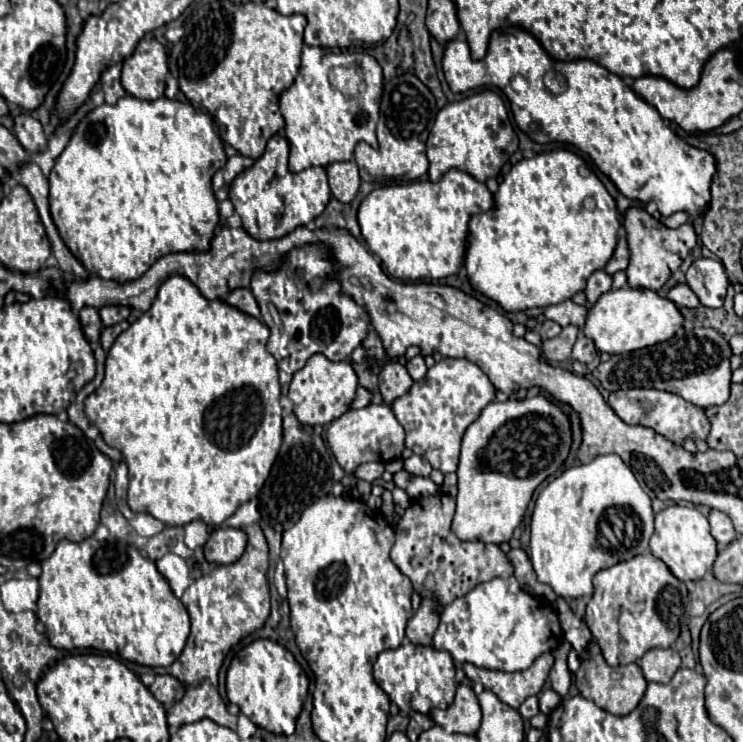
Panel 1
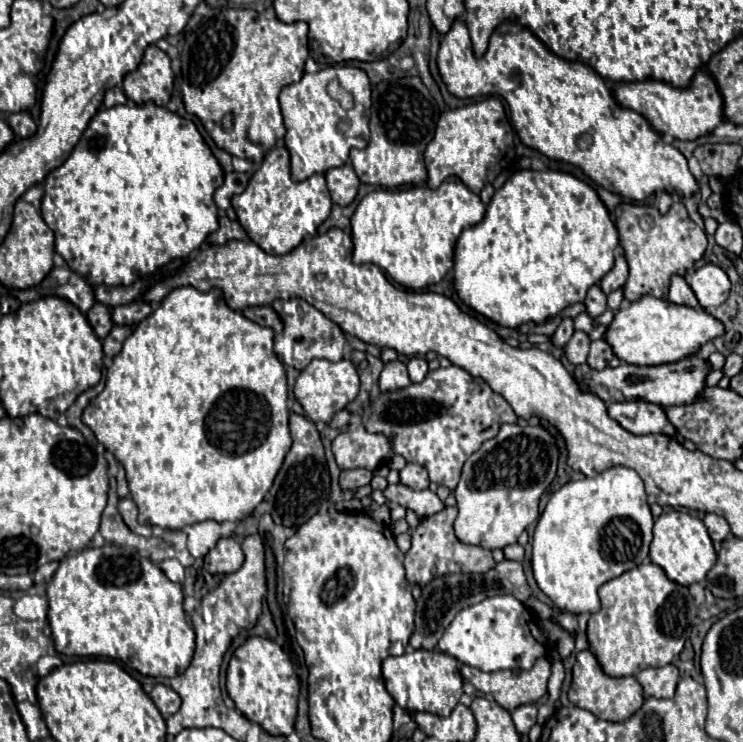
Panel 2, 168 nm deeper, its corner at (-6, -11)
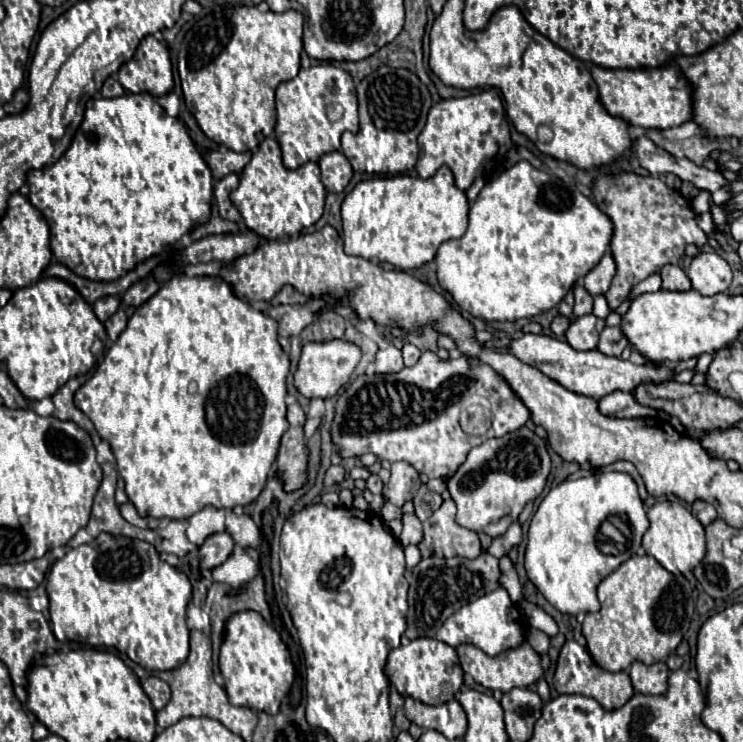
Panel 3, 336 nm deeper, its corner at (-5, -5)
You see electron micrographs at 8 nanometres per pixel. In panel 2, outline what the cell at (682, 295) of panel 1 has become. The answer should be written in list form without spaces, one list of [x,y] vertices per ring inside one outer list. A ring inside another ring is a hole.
[[[672,275],[670,279],[670,291],[668,291],[668,301],[676,305],[688,305],[688,307],[698,307],[698,299],[690,285],[684,281],[680,275]]]

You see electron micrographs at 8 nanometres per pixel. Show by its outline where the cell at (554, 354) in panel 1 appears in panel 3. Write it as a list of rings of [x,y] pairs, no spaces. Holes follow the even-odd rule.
[[[595,315],[577,317],[569,325],[569,329],[565,333],[565,339],[577,351],[595,349],[597,347],[597,341],[599,341],[599,319]]]

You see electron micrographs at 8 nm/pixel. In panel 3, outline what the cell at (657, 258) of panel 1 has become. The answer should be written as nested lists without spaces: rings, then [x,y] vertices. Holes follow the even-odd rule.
[[[621,173],[617,177],[603,175],[593,183],[593,193],[595,193],[595,203],[599,205],[599,209],[615,225],[611,251],[613,251],[613,257],[615,257],[615,263],[617,263],[617,273],[613,277],[611,289],[605,293],[611,309],[617,309],[625,301],[625,297],[627,297],[627,293],[631,291],[633,285],[637,285],[639,281],[647,279],[653,273],[659,273],[661,267],[667,265],[667,263],[677,265],[679,257],[685,255],[685,247],[689,243],[695,243],[699,247],[703,247],[707,243],[707,235],[697,225],[691,203],[679,191],[669,189],[663,183],[663,179],[659,179],[659,177],[639,177],[639,175],[633,175],[633,173]]]

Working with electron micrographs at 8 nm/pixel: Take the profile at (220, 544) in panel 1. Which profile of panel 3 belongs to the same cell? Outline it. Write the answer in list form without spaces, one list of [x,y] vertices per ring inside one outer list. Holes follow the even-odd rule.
[[[215,533],[211,535],[201,547],[199,547],[199,559],[201,559],[201,565],[205,569],[215,569],[219,565],[223,565],[229,555],[233,553],[235,549],[235,541],[231,539],[229,533]]]

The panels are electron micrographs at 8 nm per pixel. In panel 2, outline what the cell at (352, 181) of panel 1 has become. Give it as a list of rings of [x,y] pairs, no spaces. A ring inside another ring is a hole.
[[[350,163],[326,171],[326,183],[332,195],[332,201],[338,205],[350,205],[358,193],[358,177]]]

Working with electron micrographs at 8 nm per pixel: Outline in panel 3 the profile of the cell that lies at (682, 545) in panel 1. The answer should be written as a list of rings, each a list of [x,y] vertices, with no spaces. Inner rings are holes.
[[[671,501],[655,503],[647,511],[647,517],[651,521],[649,529],[643,535],[643,549],[647,551],[647,555],[655,557],[667,571],[681,571],[681,573],[693,571],[707,553],[705,529],[699,523],[699,519],[681,503]]]

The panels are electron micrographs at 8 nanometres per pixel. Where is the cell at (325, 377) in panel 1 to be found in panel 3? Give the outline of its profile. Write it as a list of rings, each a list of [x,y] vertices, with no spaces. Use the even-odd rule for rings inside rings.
[[[335,339],[327,343],[307,343],[303,347],[299,367],[295,371],[295,387],[307,399],[333,397],[345,383],[349,383],[351,373],[355,371],[359,359],[361,359],[359,347],[345,339]]]

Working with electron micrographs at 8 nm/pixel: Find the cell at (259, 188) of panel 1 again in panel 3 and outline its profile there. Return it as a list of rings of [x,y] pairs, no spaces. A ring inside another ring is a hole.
[[[267,137],[257,153],[251,157],[249,165],[241,171],[239,187],[231,193],[233,205],[239,209],[245,225],[267,239],[281,239],[285,235],[297,235],[305,227],[311,227],[323,215],[327,191],[321,183],[319,165],[305,163],[291,171],[281,161],[281,147],[275,137]]]

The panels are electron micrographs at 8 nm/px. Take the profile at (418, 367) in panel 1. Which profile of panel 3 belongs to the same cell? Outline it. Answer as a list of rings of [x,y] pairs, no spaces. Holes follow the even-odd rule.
[[[405,343],[403,345],[403,359],[405,359],[405,365],[407,367],[415,365],[419,361],[419,357],[421,357],[421,351],[415,345],[411,345],[411,343]]]

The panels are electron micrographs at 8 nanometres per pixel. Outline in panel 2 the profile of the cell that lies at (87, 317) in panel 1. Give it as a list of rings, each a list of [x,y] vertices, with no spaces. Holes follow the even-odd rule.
[[[94,303],[94,307],[86,313],[92,329],[96,331],[96,335],[100,339],[104,339],[108,335],[108,331],[112,329],[112,315],[110,315],[110,307],[104,307],[102,303]]]

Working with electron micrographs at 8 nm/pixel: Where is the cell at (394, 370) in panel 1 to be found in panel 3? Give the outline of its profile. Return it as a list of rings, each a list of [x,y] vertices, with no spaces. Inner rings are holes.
[[[381,345],[377,357],[375,357],[377,373],[399,373],[403,365],[401,351],[395,345]]]

